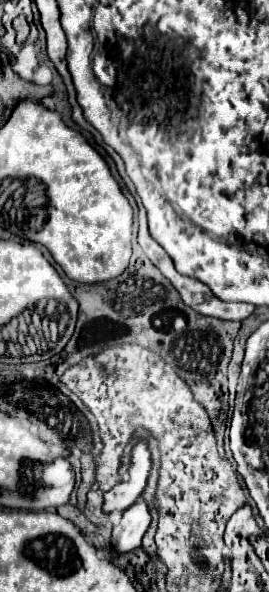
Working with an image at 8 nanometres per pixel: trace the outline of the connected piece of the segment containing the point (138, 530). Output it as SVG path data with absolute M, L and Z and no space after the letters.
M140 497L134 505L130 505L124 515L122 521L114 527L112 531L112 545L118 553L126 553L132 551L136 547L142 545L142 537L150 525L152 517L150 517L150 507L144 503L144 499Z

